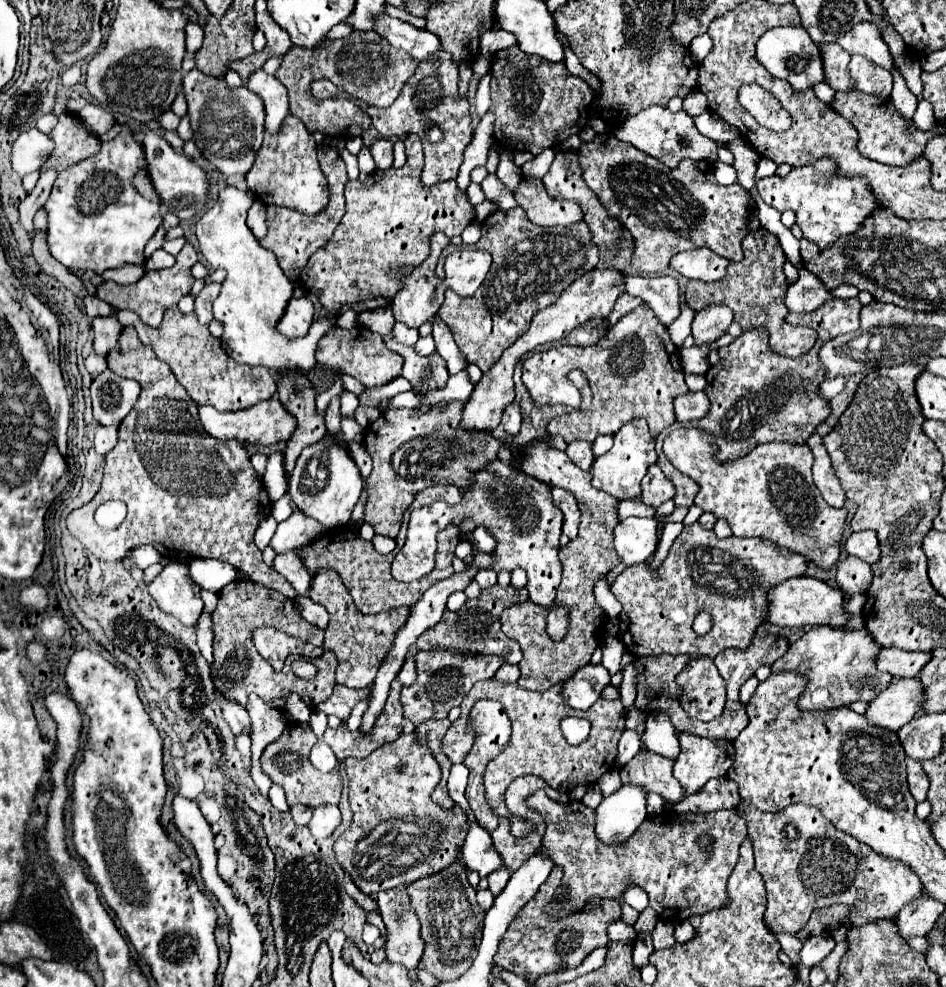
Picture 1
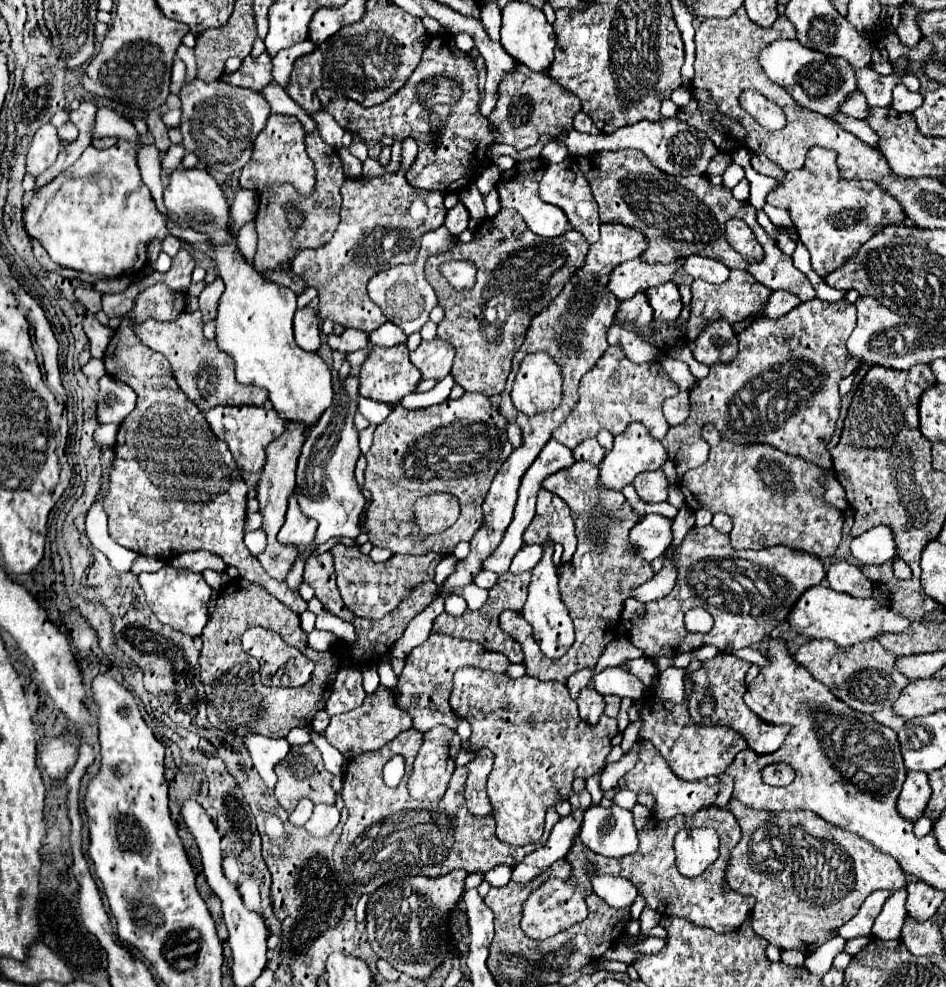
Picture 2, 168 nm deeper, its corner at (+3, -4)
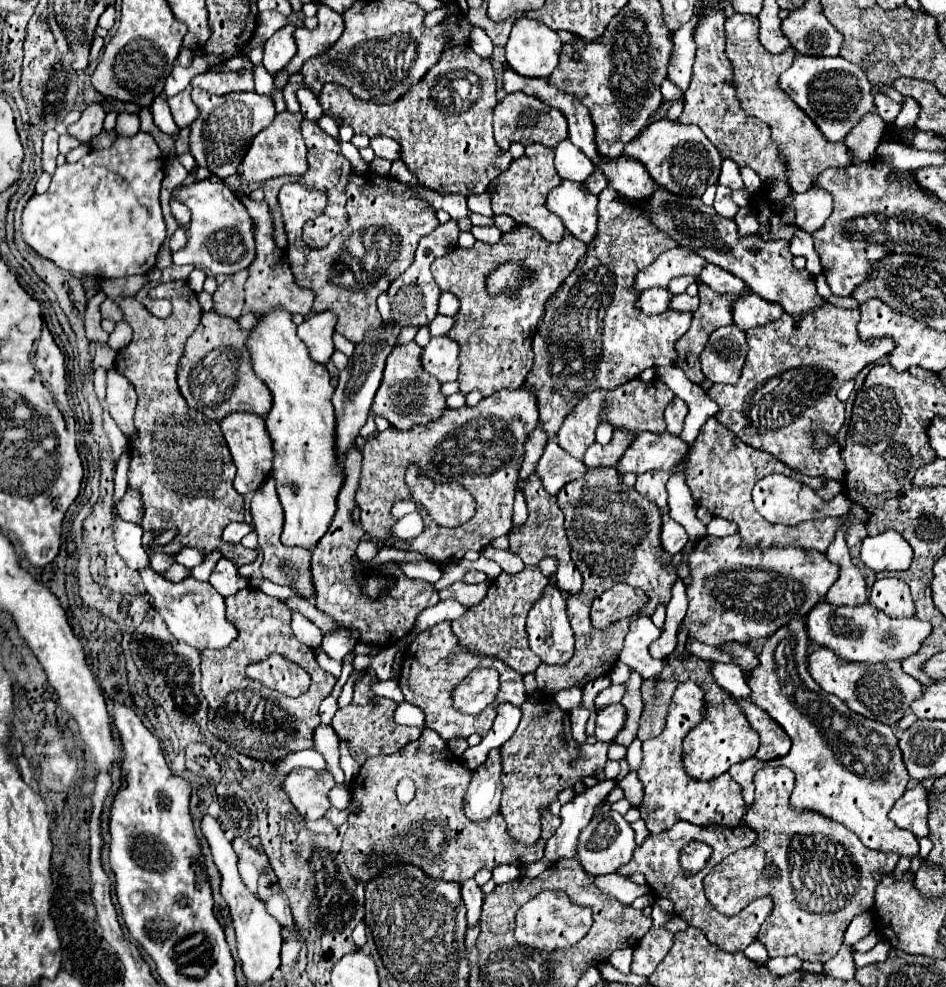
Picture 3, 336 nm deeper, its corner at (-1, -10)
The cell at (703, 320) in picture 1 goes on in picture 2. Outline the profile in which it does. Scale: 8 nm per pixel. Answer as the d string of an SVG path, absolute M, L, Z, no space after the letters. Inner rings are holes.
M726 320L710 322L694 342L694 358L706 366L730 364L736 358L736 332Z

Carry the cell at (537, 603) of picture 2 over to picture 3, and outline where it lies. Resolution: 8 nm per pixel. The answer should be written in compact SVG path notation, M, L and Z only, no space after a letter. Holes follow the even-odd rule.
M550 582L544 588L542 596L532 606L532 610L528 614L528 620L526 620L526 632L528 632L532 652L538 658L542 658L542 662L546 662L546 664L566 664L572 658L572 654L574 654L574 634L572 634L572 628L570 628L570 620L566 616L564 594L562 594L562 590L558 590L558 586L554 582Z

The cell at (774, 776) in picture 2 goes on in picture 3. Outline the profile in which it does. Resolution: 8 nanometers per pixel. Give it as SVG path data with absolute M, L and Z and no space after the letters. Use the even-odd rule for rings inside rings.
M762 768L756 772L754 804L746 812L744 824L752 828L758 834L758 838L752 846L742 848L724 858L704 878L704 890L706 898L724 916L734 916L750 902L762 896L770 896L774 908L758 932L758 940L768 948L768 954L772 958L794 954L806 962L826 962L834 958L840 950L848 922L852 922L852 918L864 914L874 906L876 886L886 874L890 874L896 868L898 856L870 850L860 842L860 838L854 832L830 818L824 818L822 814L792 810L788 801L795 780L794 772L788 768Z

